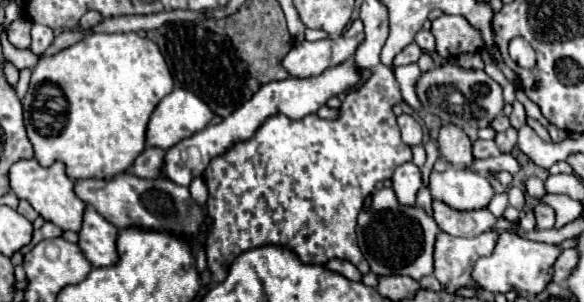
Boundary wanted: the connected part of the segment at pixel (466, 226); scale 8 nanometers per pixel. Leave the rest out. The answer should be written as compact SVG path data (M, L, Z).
M434 200L432 210L434 210L432 216L434 216L436 224L440 226L440 230L444 230L452 236L472 238L472 236L492 230L496 224L496 216L486 208L472 210L472 212L458 212L458 210L452 210L450 206Z

